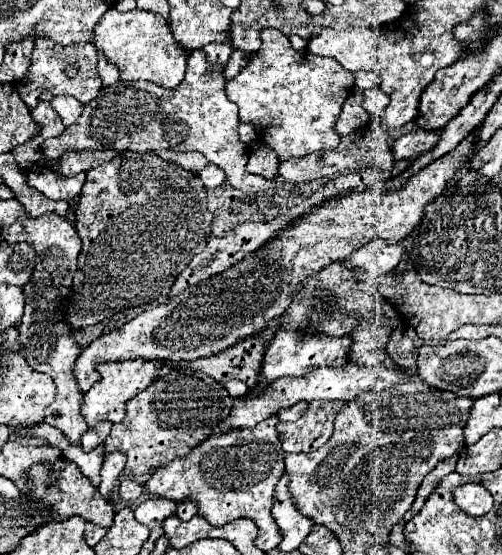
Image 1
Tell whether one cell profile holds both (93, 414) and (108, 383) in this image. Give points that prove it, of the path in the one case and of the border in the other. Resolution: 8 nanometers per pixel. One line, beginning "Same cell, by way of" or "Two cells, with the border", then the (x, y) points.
Same cell, by way of (98, 399)

